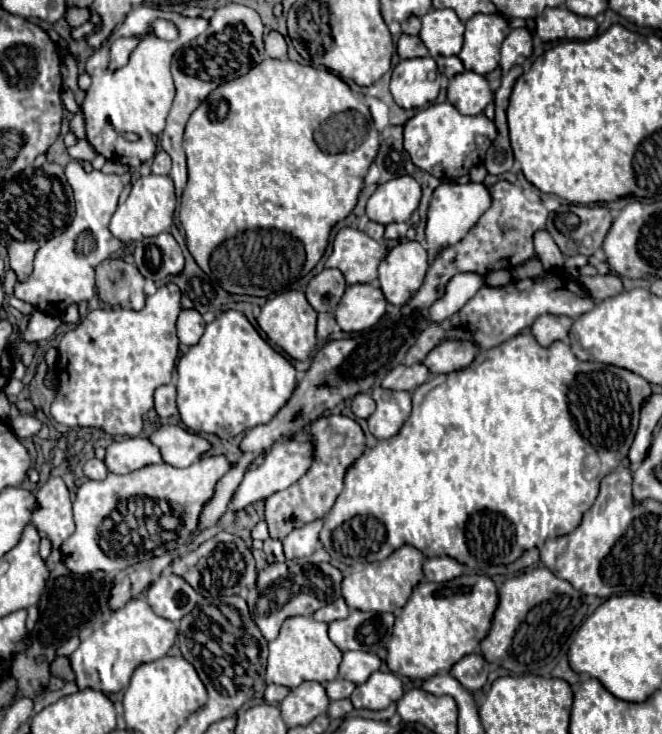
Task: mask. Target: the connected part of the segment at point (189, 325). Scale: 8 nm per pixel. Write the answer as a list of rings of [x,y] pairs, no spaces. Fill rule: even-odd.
[[[182,310],[178,316],[178,322],[176,322],[176,330],[178,330],[178,338],[182,344],[186,344],[186,346],[196,344],[204,332],[204,320],[202,320],[200,312]]]

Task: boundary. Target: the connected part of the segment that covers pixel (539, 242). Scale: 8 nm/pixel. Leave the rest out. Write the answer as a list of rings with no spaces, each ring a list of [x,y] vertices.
[[[546,230],[544,232],[536,232],[534,248],[536,248],[536,254],[538,254],[540,262],[544,264],[544,270],[562,268],[564,254],[560,252],[560,248],[556,246],[556,242],[552,240],[552,236]]]

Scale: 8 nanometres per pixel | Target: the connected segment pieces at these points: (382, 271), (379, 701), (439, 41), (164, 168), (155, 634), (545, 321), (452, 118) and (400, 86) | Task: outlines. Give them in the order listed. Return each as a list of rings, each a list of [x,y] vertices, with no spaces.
[[[416,240],[396,244],[378,268],[378,280],[386,300],[404,306],[420,290],[426,270],[428,256]]]
[[[374,672],[364,684],[356,686],[350,700],[354,708],[368,708],[368,710],[384,710],[392,702],[402,698],[402,682],[392,672]]]
[[[432,10],[422,18],[420,38],[426,44],[430,56],[456,56],[462,48],[464,22],[456,16],[456,12]]]
[[[158,150],[152,162],[152,174],[168,174],[170,172],[170,156],[164,150]]]
[[[141,594],[128,600],[124,608],[118,608],[111,615],[104,613],[96,616],[96,632],[92,632],[86,640],[82,640],[80,648],[74,654],[70,654],[72,670],[76,674],[80,690],[92,688],[102,690],[104,694],[120,692],[128,686],[136,666],[158,660],[168,654],[170,646],[176,640],[176,626],[174,622],[156,616],[150,604],[144,599],[145,595]]]
[[[544,314],[544,316],[536,318],[530,332],[538,340],[540,346],[550,346],[556,340],[566,340],[570,326],[572,326],[572,318],[568,318],[568,316]]]
[[[450,102],[432,104],[426,110],[420,110],[404,126],[404,148],[408,150],[412,162],[438,180],[454,180],[466,176],[470,168],[482,164],[494,138],[496,124],[488,120],[484,112],[476,116],[464,116]]]
[[[430,56],[402,60],[392,70],[392,80],[390,80],[390,92],[396,104],[406,110],[422,108],[428,102],[434,102],[438,90],[447,86],[448,78],[436,72],[436,62]]]

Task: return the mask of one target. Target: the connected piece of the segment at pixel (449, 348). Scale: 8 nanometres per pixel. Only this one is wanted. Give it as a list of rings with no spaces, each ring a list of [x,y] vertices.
[[[446,340],[446,342],[438,344],[432,352],[428,352],[424,366],[432,374],[450,374],[460,368],[466,368],[478,352],[480,352],[480,348],[474,342]]]

